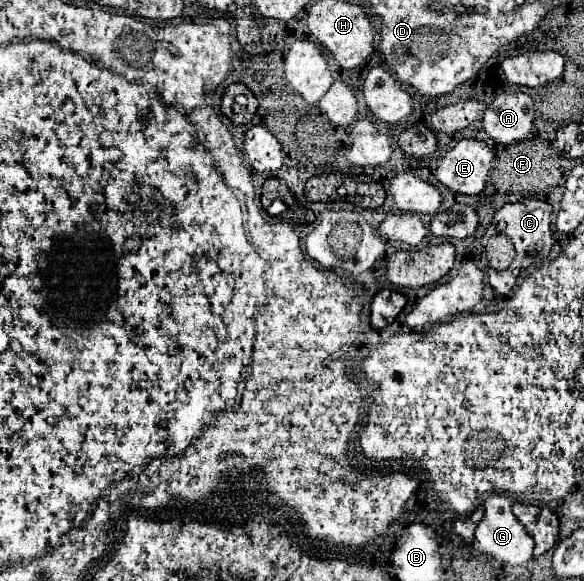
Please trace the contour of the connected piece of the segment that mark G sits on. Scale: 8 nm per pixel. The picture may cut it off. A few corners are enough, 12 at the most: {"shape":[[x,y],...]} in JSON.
{"shape":[[490,495],[472,547],[500,563],[532,559],[512,497]]}

